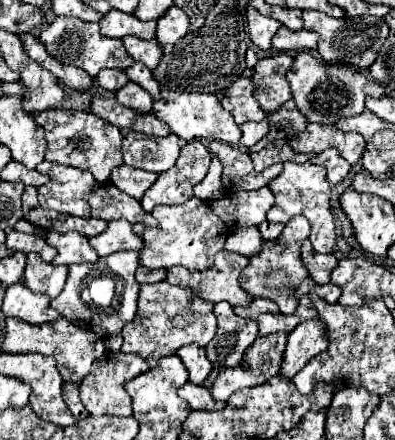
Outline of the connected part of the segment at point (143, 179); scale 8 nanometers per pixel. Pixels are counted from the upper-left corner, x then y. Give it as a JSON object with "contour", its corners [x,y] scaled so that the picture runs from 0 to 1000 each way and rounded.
{"contour":[[[311,373],[281,391],[281,409],[316,441],[337,445],[342,455],[357,455],[362,441],[392,418],[397,395],[382,395],[372,386],[347,386],[347,382]]]}

